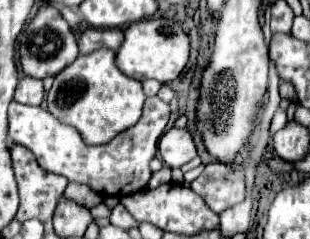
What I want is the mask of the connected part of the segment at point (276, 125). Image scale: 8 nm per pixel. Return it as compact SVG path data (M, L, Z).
M278 109L277 112L274 114L270 130L269 130L269 139L270 142L273 142L273 137L275 132L282 129L287 123L287 113L281 109Z

